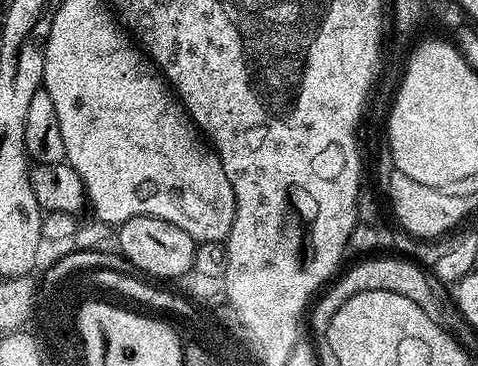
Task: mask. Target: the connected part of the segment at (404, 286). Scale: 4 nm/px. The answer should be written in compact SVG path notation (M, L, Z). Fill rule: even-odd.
M376 253L371 257L360 257L357 258L360 260L353 267L346 268L347 266L345 266L339 272L335 282L315 300L310 311L310 317L320 317L320 319L310 319L311 329L320 331L320 333L327 332L328 323L334 317L334 313L338 313L338 309L342 309L342 305L346 305L346 301L357 295L359 291L402 293L402 297L410 297L410 301L414 301L414 305L418 305L418 309L425 311L431 319L439 320L441 318L440 303L436 300L436 291L432 288L427 273L418 264L411 263L408 259L399 259L398 256L392 254Z

